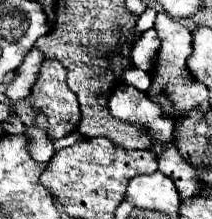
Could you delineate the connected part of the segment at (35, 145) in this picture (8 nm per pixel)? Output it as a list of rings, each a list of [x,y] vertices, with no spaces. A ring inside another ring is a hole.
[[[37,115],[37,123],[33,129],[25,129],[25,135],[29,139],[29,151],[31,151],[31,157],[33,159],[39,159],[39,161],[45,161],[45,159],[51,159],[53,157],[53,143],[49,141],[49,137],[45,135],[47,127],[47,121],[43,115]]]

